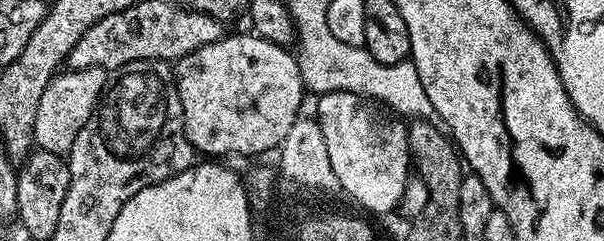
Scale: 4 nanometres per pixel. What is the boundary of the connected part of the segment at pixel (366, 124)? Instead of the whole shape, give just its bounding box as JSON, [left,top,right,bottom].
[315,92,410,212]

